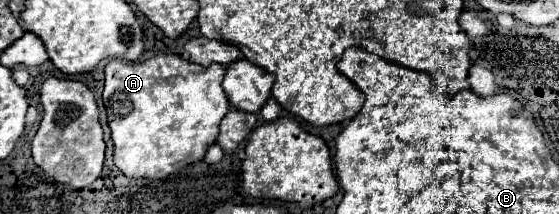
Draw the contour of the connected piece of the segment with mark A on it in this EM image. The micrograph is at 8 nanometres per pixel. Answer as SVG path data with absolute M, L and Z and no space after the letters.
M155 55L143 63L109 61L103 103L115 147L115 167L129 179L165 179L201 161L217 141L219 123L231 109L221 87L223 77L223 65L201 67L179 55Z

